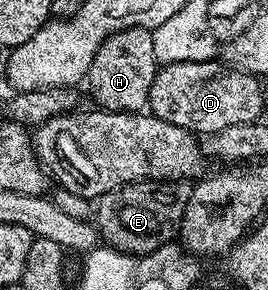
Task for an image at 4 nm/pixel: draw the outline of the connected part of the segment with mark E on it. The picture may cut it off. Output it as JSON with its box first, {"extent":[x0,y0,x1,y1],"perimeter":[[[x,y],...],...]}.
{"extent":[95,180,190,256],"perimeter":[[[146,180],[107,192],[95,202],[95,225],[100,241],[113,250],[134,256],[166,246],[178,233],[190,189],[190,183],[185,180]]]}

